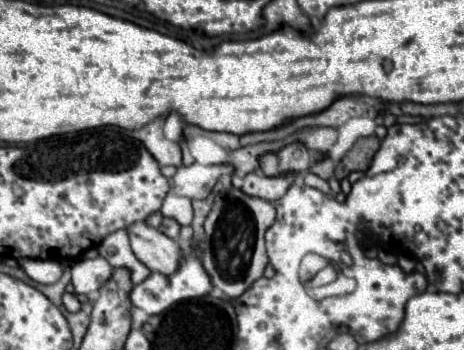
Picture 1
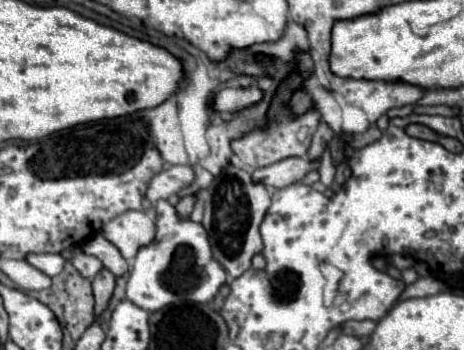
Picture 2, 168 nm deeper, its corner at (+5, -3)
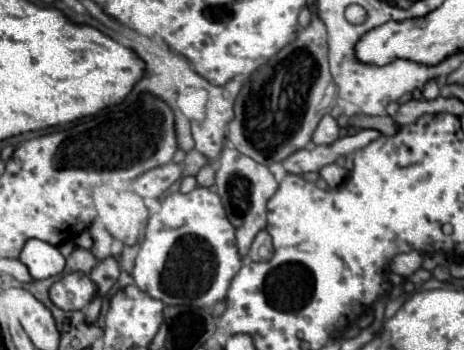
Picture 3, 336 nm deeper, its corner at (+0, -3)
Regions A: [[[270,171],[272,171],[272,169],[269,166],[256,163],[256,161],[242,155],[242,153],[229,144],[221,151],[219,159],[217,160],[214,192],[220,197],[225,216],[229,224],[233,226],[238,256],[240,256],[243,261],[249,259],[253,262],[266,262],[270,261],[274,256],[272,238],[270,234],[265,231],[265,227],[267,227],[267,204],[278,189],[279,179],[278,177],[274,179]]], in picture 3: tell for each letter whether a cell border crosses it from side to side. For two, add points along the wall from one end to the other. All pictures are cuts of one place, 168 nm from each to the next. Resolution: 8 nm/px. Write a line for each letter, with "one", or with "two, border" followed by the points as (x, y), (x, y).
A: two, border (264, 230), (261, 230), (253, 238), (247, 252), (247, 258)

